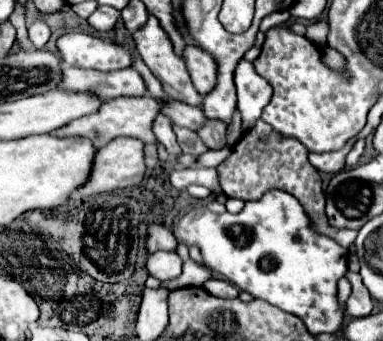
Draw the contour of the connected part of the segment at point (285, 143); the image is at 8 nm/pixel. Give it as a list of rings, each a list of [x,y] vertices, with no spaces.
[[[257,121],[257,125],[239,139],[239,143],[233,147],[233,153],[217,167],[223,193],[227,197],[251,201],[259,199],[269,189],[283,189],[299,199],[299,203],[307,209],[307,215],[311,217],[311,223],[315,225],[315,229],[319,229],[319,233],[327,233],[327,237],[339,241],[343,247],[349,247],[355,241],[357,231],[335,229],[329,225],[325,215],[323,179],[319,171],[309,163],[307,155],[309,151],[307,147],[303,147],[301,141],[295,141],[295,137],[283,137],[271,125]]]

